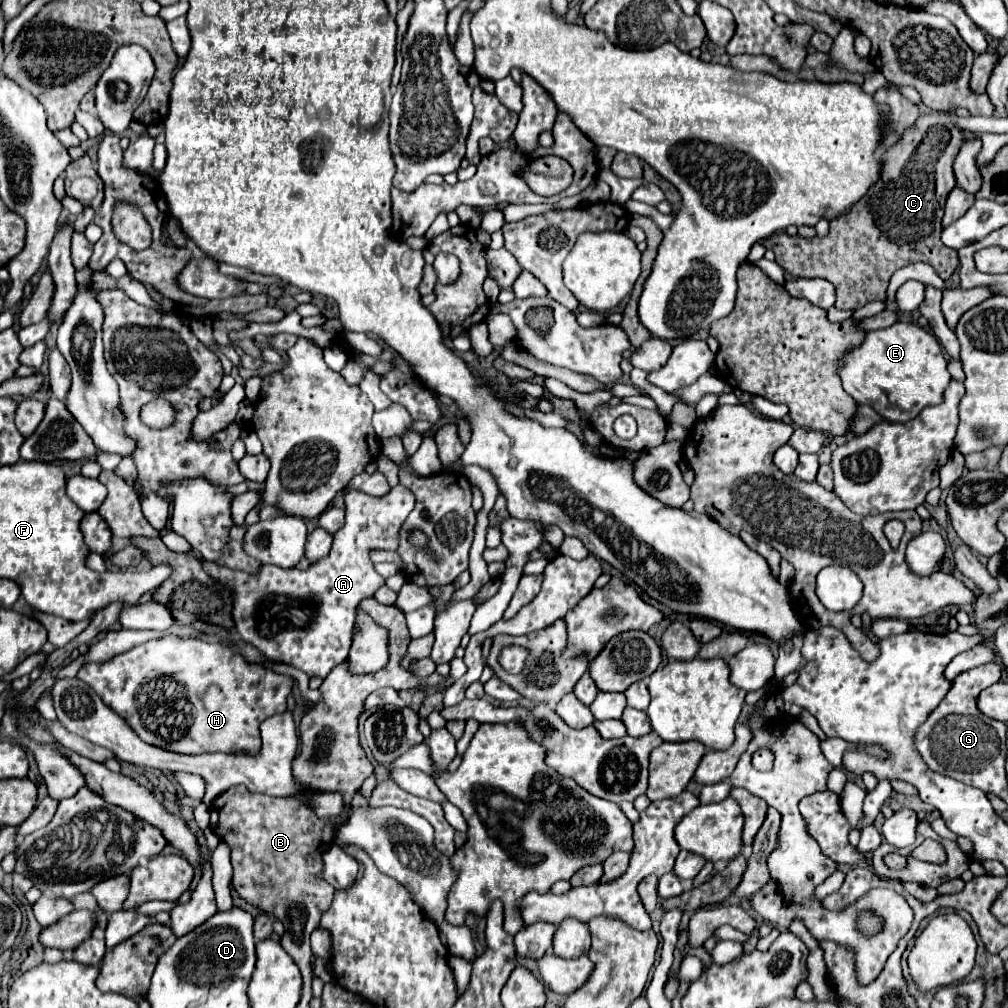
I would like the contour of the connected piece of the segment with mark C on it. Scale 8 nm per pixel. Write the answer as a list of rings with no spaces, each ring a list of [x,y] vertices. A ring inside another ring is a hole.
[[[946,112],[920,116],[902,136],[900,144],[884,152],[878,180],[850,212],[832,218],[826,236],[806,240],[798,234],[788,236],[786,232],[778,232],[762,240],[762,244],[776,254],[776,262],[792,276],[830,280],[836,286],[836,308],[840,310],[854,310],[870,300],[886,300],[890,276],[912,262],[926,262],[936,268],[940,278],[948,280],[958,268],[958,252],[942,244],[940,232],[946,190],[956,186],[952,164],[962,142],[962,132],[950,122]],[[872,200],[886,200],[886,210],[890,210],[890,238],[878,228],[874,210],[880,208],[872,208]]]

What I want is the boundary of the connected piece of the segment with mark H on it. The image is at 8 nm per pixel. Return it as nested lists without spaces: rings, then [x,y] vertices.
[[[164,636],[136,646],[124,654],[114,656],[104,664],[84,662],[78,670],[78,678],[90,684],[96,694],[120,714],[128,726],[148,744],[180,754],[204,754],[204,752],[248,752],[260,750],[258,726],[262,720],[286,712],[286,698],[292,690],[292,678],[270,672],[256,664],[248,664],[234,648],[220,642],[206,642],[200,638]]]

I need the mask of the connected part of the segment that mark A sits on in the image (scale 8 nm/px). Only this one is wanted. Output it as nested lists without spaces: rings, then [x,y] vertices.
[[[394,486],[386,496],[368,496],[360,490],[352,490],[352,488],[344,488],[344,504],[346,504],[346,524],[334,534],[334,542],[332,542],[332,548],[330,548],[330,554],[320,558],[318,562],[314,562],[308,570],[298,570],[298,568],[290,568],[290,570],[284,570],[280,566],[264,566],[258,574],[244,574],[244,572],[232,572],[230,568],[218,568],[218,564],[212,564],[208,560],[204,560],[204,564],[208,564],[208,572],[212,572],[214,576],[220,576],[220,580],[228,580],[228,584],[232,584],[232,592],[236,592],[236,608],[234,608],[234,616],[236,616],[236,630],[240,634],[240,638],[244,642],[250,642],[252,646],[256,646],[260,652],[264,652],[270,660],[278,660],[278,662],[284,662],[284,664],[292,664],[296,666],[298,670],[302,670],[304,674],[308,674],[310,678],[312,676],[318,676],[318,678],[326,678],[328,672],[342,664],[346,658],[348,658],[348,650],[350,650],[350,644],[352,644],[352,628],[354,628],[354,608],[364,600],[364,598],[372,598],[374,592],[384,586],[384,578],[374,570],[374,564],[370,560],[370,552],[372,550],[398,550],[398,534],[400,534],[400,528],[406,520],[406,516],[412,512],[414,508],[414,496],[412,492],[408,492],[408,488],[400,488]]]

